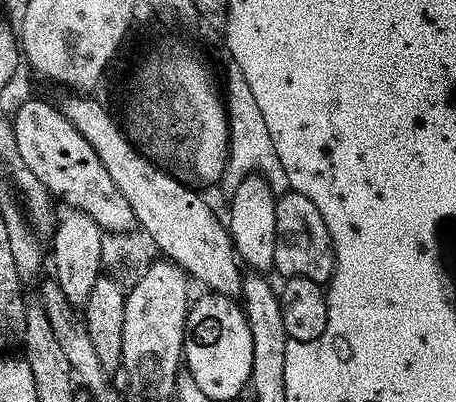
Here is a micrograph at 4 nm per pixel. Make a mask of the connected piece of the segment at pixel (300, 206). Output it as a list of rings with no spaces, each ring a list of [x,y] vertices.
[[[291,191],[279,194],[276,198],[276,238],[274,239],[274,269],[281,273],[281,278],[301,277],[302,279],[314,279],[321,283],[327,283],[332,279],[332,272],[336,269],[336,252],[332,250],[330,231],[314,203],[306,199],[306,195]]]

